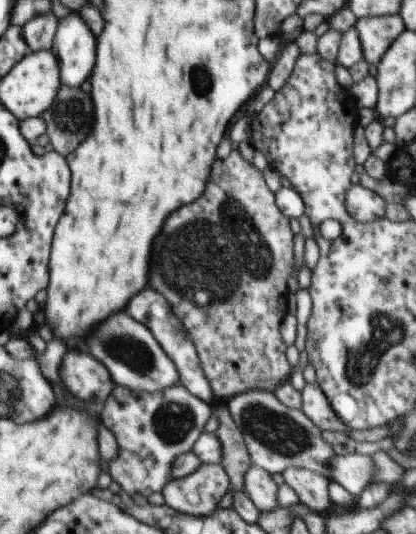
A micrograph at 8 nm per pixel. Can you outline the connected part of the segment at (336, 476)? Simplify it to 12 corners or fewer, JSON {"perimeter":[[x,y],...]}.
{"perimeter":[[333,455],[331,480],[355,498],[371,484],[372,457]]}

